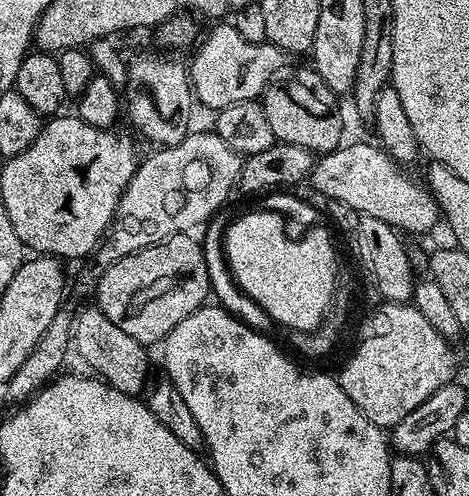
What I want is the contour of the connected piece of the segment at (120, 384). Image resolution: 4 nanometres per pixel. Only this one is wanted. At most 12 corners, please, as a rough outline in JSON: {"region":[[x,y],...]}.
{"region":[[97,305],[77,311],[73,349],[133,396],[147,389],[147,347]]}

